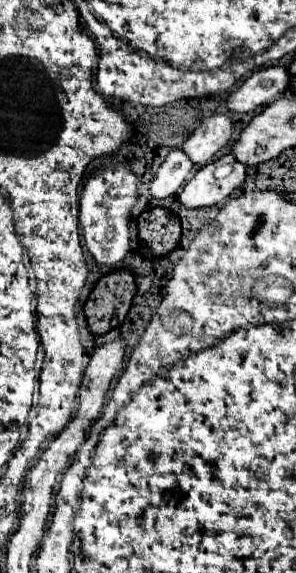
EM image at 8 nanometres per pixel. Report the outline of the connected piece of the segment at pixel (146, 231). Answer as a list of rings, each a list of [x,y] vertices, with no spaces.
[[[152,207],[138,217],[138,237],[146,257],[162,257],[178,245],[180,217],[166,207]]]

